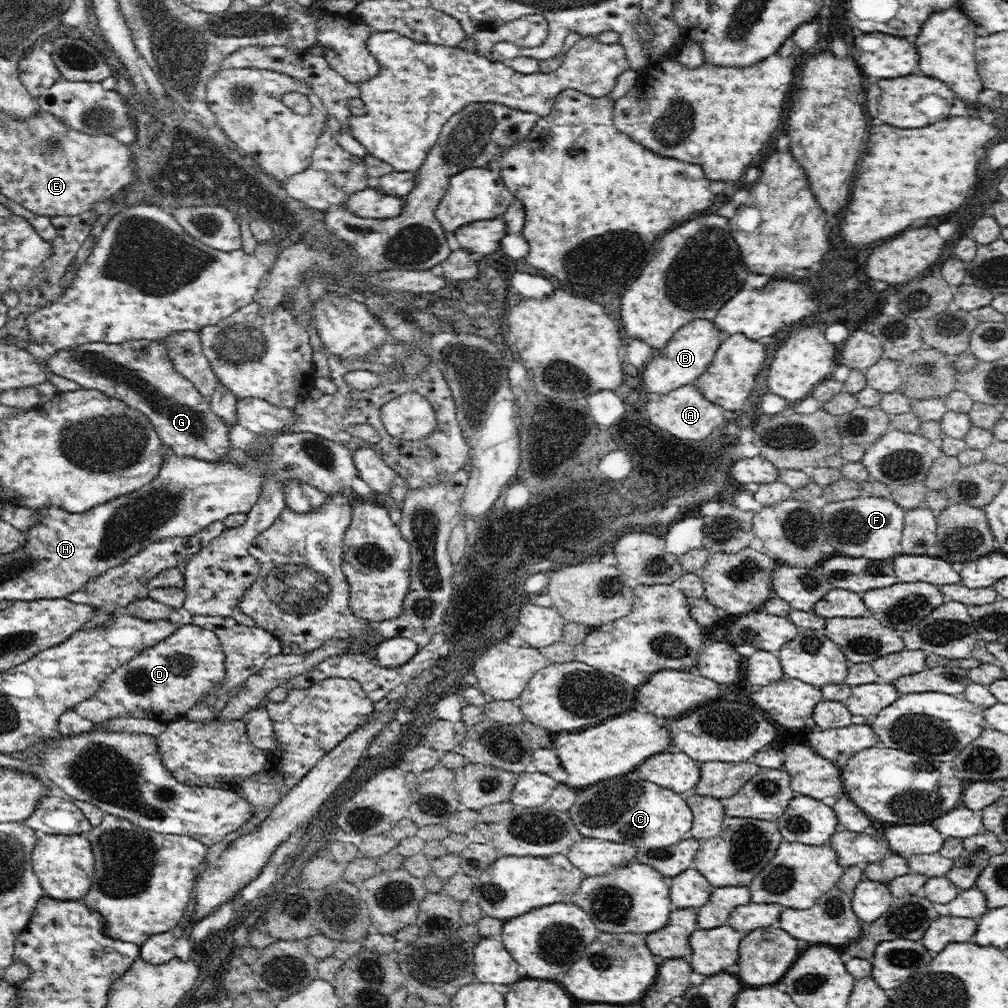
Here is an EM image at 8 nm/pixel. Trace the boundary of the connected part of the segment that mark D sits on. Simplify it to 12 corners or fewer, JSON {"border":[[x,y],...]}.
{"border":[[194,623],[144,648],[73,708],[169,723],[225,677]]}

